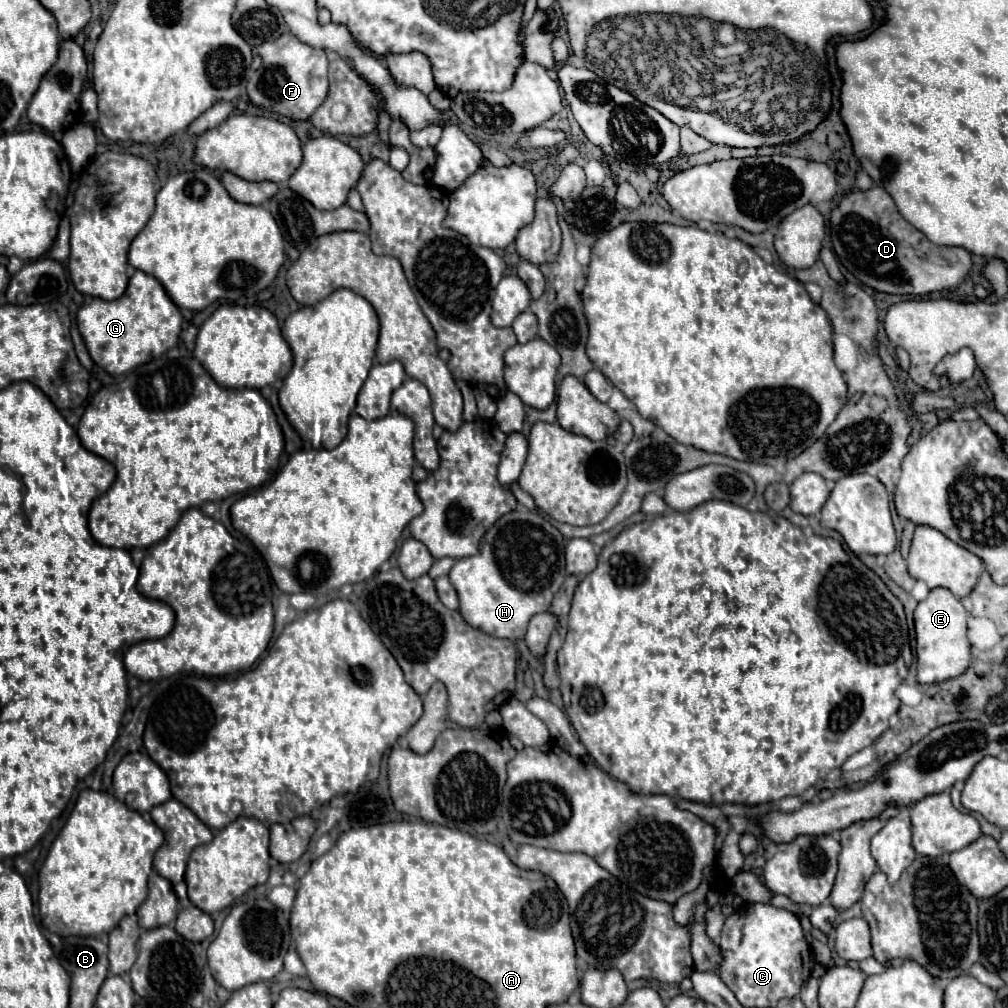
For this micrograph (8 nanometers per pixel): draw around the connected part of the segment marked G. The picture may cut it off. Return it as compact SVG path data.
M143 271L133 273L123 297L115 301L93 299L77 311L77 327L91 359L111 375L123 375L175 347L179 343L181 321L183 317L163 285Z

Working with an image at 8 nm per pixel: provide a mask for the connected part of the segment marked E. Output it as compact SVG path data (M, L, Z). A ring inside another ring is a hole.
M943 587L929 591L929 597L915 609L915 631L917 631L917 681L919 683L941 683L945 679L965 673L971 661L967 641L967 611L961 601Z

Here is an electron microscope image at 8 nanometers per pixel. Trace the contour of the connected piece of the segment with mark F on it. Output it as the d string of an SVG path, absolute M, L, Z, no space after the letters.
M285 33L281 39L263 43L257 49L263 59L263 67L253 71L247 83L249 101L255 105L265 105L273 113L281 113L289 119L309 119L309 115L327 97L327 65L329 59L323 49L309 47L301 43L295 35Z

